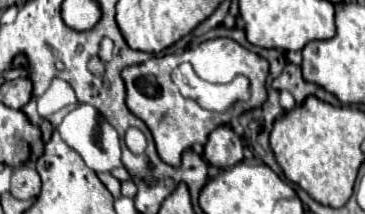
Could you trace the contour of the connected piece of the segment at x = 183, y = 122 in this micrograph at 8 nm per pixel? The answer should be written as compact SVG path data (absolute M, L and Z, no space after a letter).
M166 54L162 58L154 56L144 64L136 64L122 70L122 78L126 84L126 106L130 108L130 112L134 112L134 116L138 116L148 126L156 142L158 156L170 166L178 166L184 150L188 150L192 144L206 144L208 134L214 128L230 122L230 120L190 120L190 106L174 106L170 74L180 62L182 62L180 56Z

